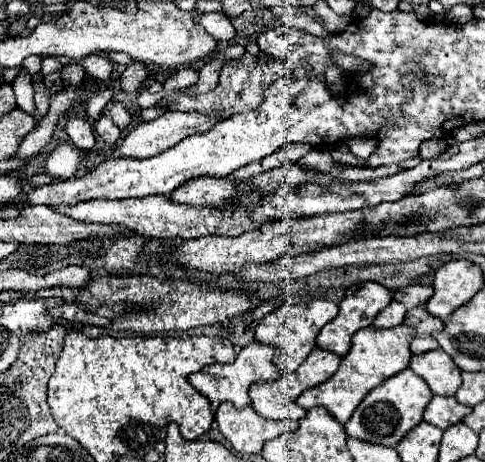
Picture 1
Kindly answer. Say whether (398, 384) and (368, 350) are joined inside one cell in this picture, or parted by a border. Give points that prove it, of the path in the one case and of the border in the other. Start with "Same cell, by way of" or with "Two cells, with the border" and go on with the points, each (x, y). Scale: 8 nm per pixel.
Two cells, with the border (344, 424), (351, 418), (353, 411), (355, 411), (371, 389), (383, 383), (385, 379), (390, 379), (393, 375), (410, 368)

